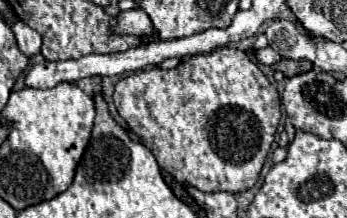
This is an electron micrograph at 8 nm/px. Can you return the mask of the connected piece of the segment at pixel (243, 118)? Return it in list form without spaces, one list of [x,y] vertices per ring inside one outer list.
[[[234,47],[184,57],[182,63],[170,71],[152,67],[130,73],[116,83],[114,105],[128,127],[140,137],[140,143],[154,153],[162,169],[166,169],[180,185],[190,185],[204,193],[240,193],[252,189],[268,159],[280,121],[280,95],[276,87],[246,51]]]

